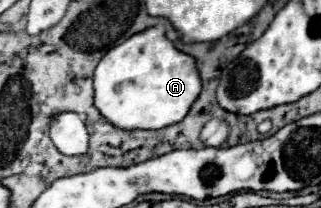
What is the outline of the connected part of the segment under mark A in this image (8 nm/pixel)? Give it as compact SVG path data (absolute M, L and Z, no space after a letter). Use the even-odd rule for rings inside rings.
M151 27L141 33L135 33L125 43L109 49L99 61L93 77L95 87L95 107L111 125L117 129L133 131L133 129L163 129L173 123L179 123L187 113L193 101L201 91L201 79L195 69L193 57L177 51L173 43L165 37L163 27Z

